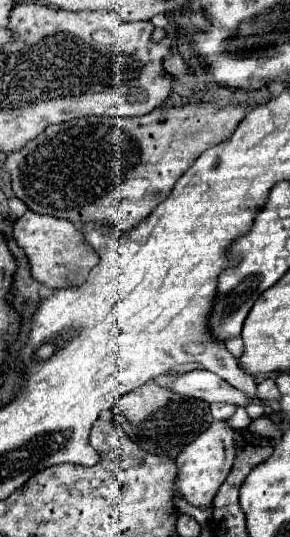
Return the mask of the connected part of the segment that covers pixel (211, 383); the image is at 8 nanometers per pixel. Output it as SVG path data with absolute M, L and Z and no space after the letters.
M197 369L181 377L175 377L171 389L179 395L195 397L207 403L229 403L237 407L245 407L251 403L251 399L245 393L237 391L235 387L229 387L229 383L225 383L221 377L205 369Z

